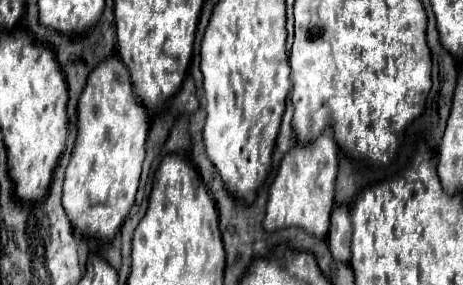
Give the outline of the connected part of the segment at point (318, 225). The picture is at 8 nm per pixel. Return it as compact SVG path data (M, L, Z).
M324 128L312 144L300 146L294 142L292 150L282 158L278 174L270 186L266 202L264 230L274 232L288 226L304 228L308 234L324 238L328 234L328 218L334 208L334 180L338 172L338 144L334 142L332 128Z

